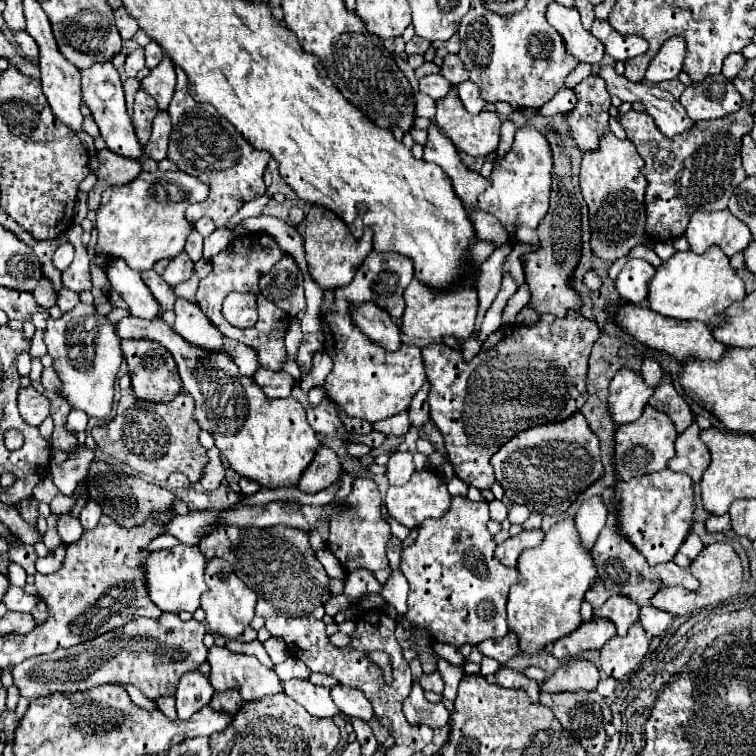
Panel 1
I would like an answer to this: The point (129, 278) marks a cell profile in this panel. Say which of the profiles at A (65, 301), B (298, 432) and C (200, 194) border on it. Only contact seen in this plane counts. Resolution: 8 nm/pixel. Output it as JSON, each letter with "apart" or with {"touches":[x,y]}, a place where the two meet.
{"A":"apart","B":{"touches":[144,319]},"C":{"touches":[125,264]}}

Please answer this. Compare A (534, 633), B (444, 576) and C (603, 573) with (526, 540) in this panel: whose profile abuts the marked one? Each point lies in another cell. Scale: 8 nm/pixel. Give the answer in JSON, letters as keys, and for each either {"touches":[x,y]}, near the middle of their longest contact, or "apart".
{"A":{"touches":[528,548]},"B":{"touches":[501,561]},"C":"apart"}

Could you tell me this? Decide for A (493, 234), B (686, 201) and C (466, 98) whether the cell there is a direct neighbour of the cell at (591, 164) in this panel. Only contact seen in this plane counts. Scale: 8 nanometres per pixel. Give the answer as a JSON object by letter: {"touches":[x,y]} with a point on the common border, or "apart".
{"A":"apart","B":{"touches":[645,185]},"C":"apart"}

